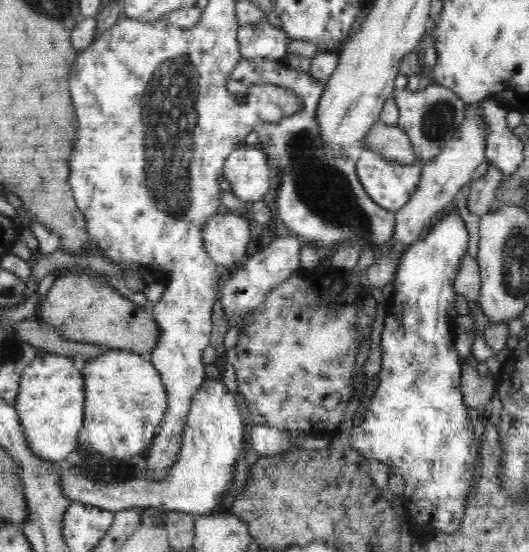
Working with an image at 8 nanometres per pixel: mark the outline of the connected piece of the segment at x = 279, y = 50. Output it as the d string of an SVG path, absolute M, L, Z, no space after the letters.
M268 19L242 24L238 28L237 41L241 57L246 59L281 59L286 57L288 34L269 24Z

